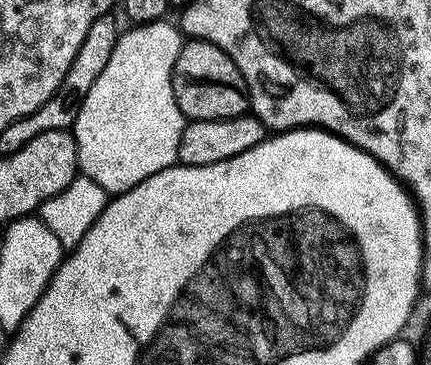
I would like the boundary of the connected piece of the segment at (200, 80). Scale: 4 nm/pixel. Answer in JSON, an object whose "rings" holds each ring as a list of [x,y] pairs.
{"rings":[[[200,40],[185,42],[182,53],[175,63],[172,88],[180,112],[189,122],[201,123],[210,120],[234,120],[247,116],[251,99],[241,71],[228,54],[217,46]]]}

